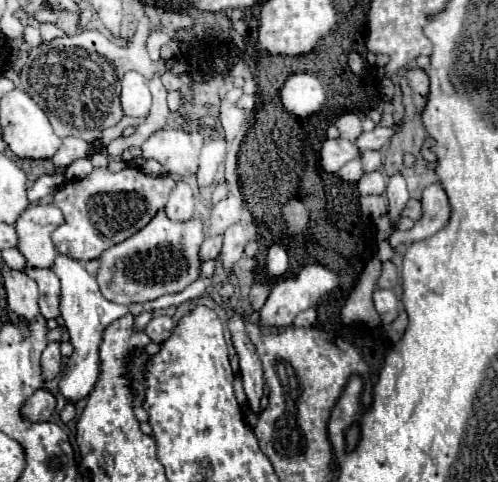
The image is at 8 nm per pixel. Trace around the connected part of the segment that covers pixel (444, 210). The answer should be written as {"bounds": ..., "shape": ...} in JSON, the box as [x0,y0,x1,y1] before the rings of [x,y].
{"bounds":[404,183,450,243],"shape":[[[440,183],[428,185],[424,189],[422,195],[422,207],[424,207],[424,215],[420,221],[416,221],[416,225],[410,231],[404,231],[406,243],[414,243],[414,241],[422,241],[430,235],[434,235],[436,231],[444,229],[450,221],[450,203],[448,203],[448,195],[444,191],[444,187],[440,187]]]}

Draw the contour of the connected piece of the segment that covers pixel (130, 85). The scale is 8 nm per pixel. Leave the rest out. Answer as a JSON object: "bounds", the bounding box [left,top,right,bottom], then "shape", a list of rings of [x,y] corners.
{"bounds":[122,71,152,117],"shape":[[[130,71],[122,77],[122,111],[128,117],[146,117],[150,111],[152,95],[148,89],[148,79],[136,71]]]}

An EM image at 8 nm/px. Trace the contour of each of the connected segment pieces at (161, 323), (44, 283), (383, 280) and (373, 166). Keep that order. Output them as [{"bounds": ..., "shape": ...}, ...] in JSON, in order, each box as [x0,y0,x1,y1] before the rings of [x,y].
[{"bounds":[144,315,174,343],"shape":[[[158,315],[154,317],[146,327],[144,327],[144,333],[150,337],[152,343],[160,343],[160,341],[166,341],[170,337],[174,329],[174,319],[172,317],[164,317],[164,315]]]},{"bounds":[26,269,60,319],"shape":[[[26,269],[26,273],[38,283],[40,289],[40,313],[46,319],[56,319],[60,315],[60,281],[52,269]]]},{"bounds":[376,261,398,289],"shape":[[[384,261],[376,289],[394,289],[396,281],[398,281],[398,267],[392,261]]]},{"bounds":[362,151,382,173],"shape":[[[366,151],[362,153],[362,165],[364,165],[364,171],[370,173],[370,171],[376,171],[380,165],[382,165],[382,153],[380,151]]]}]

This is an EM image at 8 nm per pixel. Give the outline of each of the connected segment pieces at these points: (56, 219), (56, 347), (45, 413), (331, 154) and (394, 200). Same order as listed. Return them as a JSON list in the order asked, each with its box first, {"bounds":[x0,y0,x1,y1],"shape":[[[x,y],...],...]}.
[{"bounds":[16,203,64,267],"shape":[[[38,203],[30,205],[16,221],[16,233],[18,233],[18,251],[26,257],[26,267],[52,267],[56,257],[56,247],[50,239],[52,231],[64,223],[64,217],[60,209],[52,203]]]},{"bounds":[42,341,62,381],"shape":[[[60,341],[50,343],[44,353],[42,353],[42,371],[44,371],[44,379],[50,381],[54,377],[58,377],[62,367],[62,355],[60,355]]]},{"bounds":[22,389,56,421],"shape":[[[38,389],[24,405],[22,413],[30,421],[48,421],[54,415],[56,409],[56,397],[48,389]]]},{"bounds":[320,139,358,173],"shape":[[[326,139],[322,143],[322,151],[320,151],[320,163],[322,169],[328,173],[336,173],[342,165],[346,165],[348,161],[352,161],[354,157],[358,157],[358,149],[354,149],[354,143],[348,139]]]},{"bounds":[386,175,408,225],"shape":[[[392,175],[390,181],[388,181],[388,189],[386,189],[386,195],[388,195],[388,217],[394,225],[398,225],[398,221],[402,219],[402,211],[408,203],[408,189],[406,189],[406,181],[402,175]]]}]

